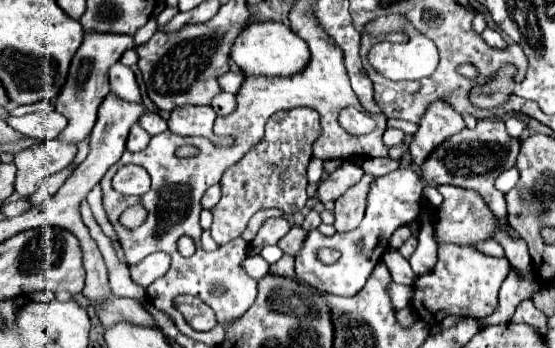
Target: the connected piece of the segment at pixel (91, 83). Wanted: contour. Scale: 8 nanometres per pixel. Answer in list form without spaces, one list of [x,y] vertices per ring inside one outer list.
[[[86,32],[84,42],[76,52],[76,58],[70,64],[70,74],[66,80],[66,88],[62,88],[62,96],[58,96],[56,110],[68,118],[68,126],[58,136],[60,140],[74,140],[82,142],[86,136],[90,136],[98,106],[102,104],[104,96],[110,92],[108,82],[108,68],[120,60],[124,50],[132,48],[132,36],[128,34],[110,34],[110,32]]]

